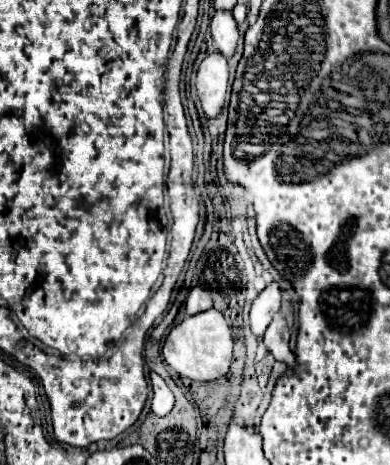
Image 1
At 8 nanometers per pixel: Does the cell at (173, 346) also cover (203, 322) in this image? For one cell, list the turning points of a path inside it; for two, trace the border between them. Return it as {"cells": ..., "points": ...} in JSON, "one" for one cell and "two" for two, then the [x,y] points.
{"cells":"one","points":[[188,332]]}

